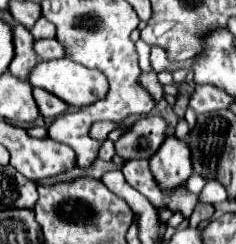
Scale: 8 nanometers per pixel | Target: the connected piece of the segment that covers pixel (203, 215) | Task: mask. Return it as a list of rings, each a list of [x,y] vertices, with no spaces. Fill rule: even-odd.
[[[198,204],[192,212],[192,216],[188,218],[188,226],[200,226],[202,222],[210,220],[214,214],[214,208],[210,204]]]

